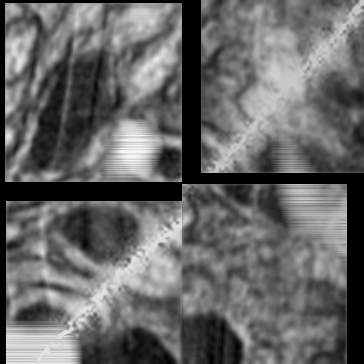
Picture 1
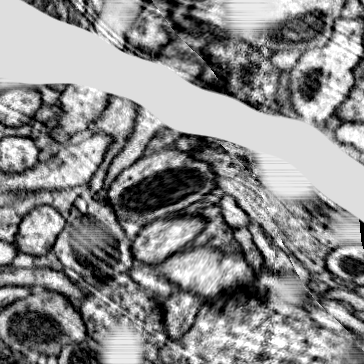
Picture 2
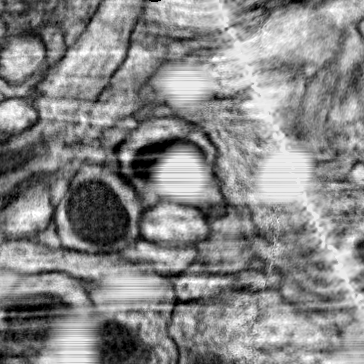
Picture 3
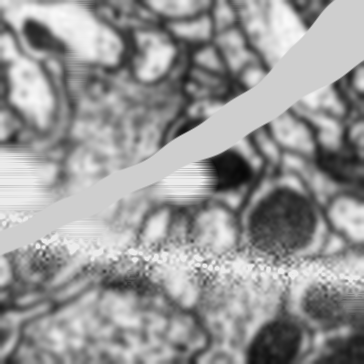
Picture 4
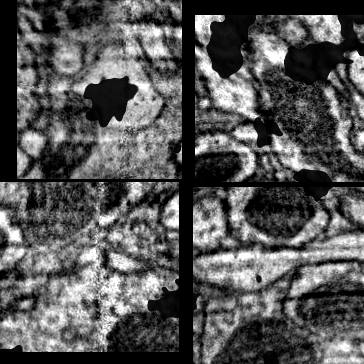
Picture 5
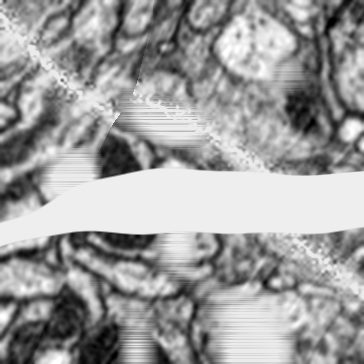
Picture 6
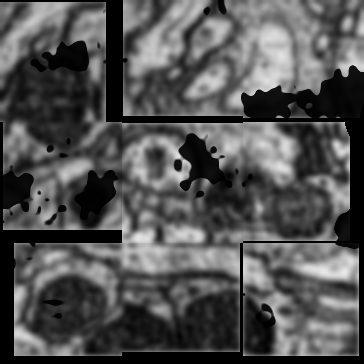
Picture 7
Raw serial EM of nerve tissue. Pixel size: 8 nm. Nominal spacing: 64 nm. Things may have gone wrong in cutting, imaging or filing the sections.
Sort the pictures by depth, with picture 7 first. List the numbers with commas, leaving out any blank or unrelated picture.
7, 1, 5, 6, 3, 4, 2

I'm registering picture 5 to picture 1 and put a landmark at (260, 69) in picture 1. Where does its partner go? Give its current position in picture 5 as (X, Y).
(135, 66)

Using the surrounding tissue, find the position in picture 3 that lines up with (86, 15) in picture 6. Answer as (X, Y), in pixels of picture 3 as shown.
(102, 20)

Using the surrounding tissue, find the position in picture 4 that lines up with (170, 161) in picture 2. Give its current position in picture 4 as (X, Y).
(197, 110)

